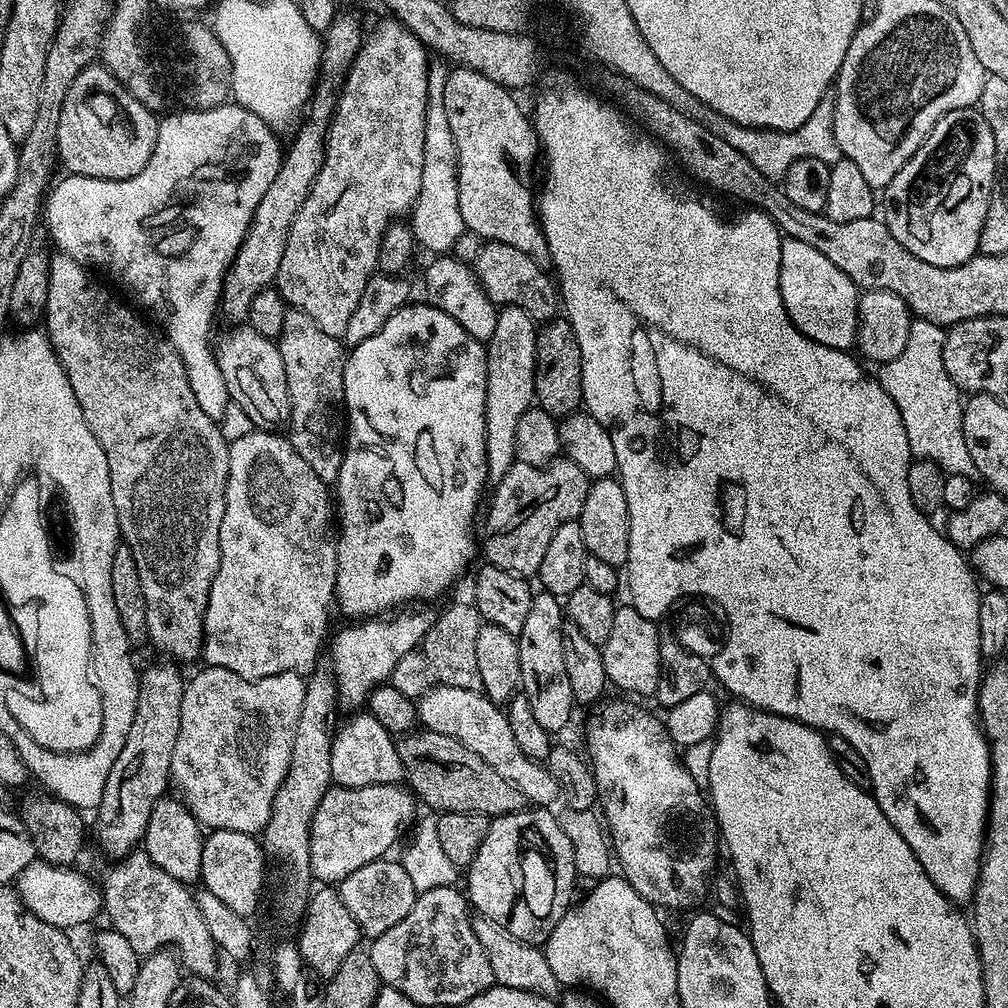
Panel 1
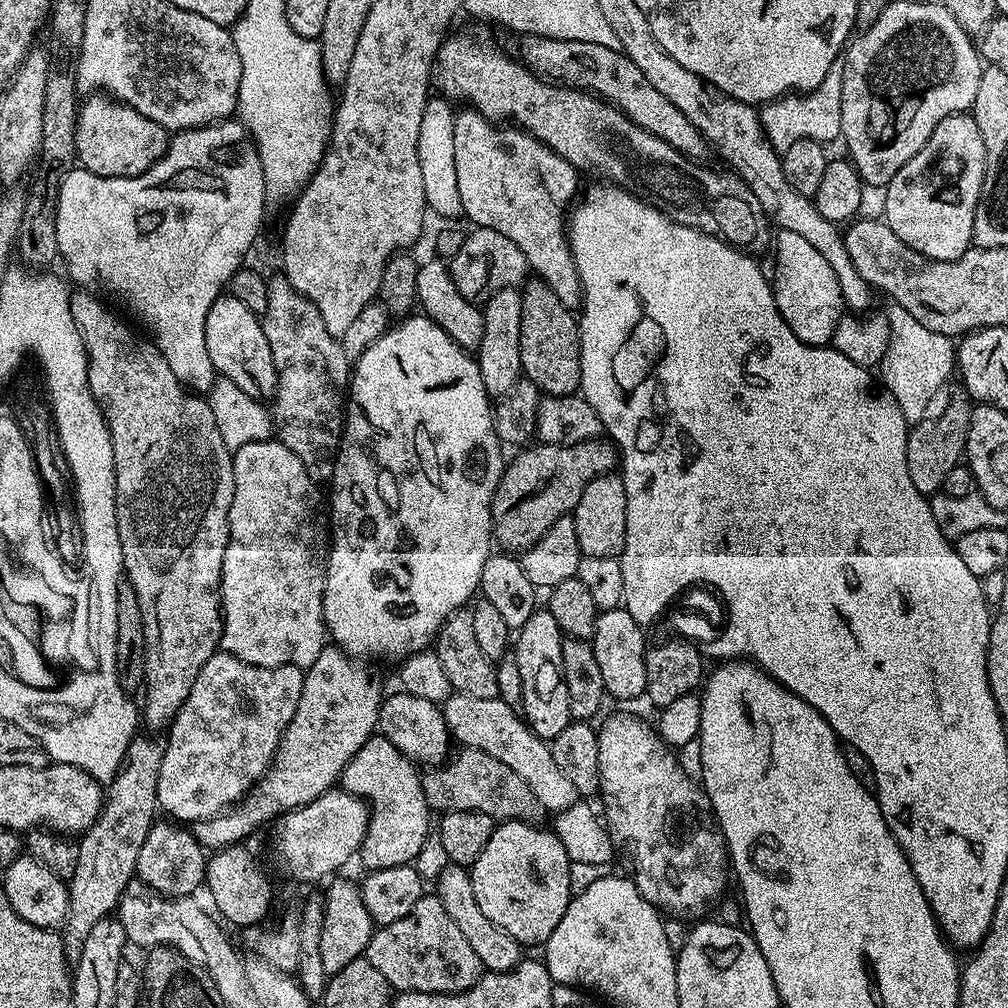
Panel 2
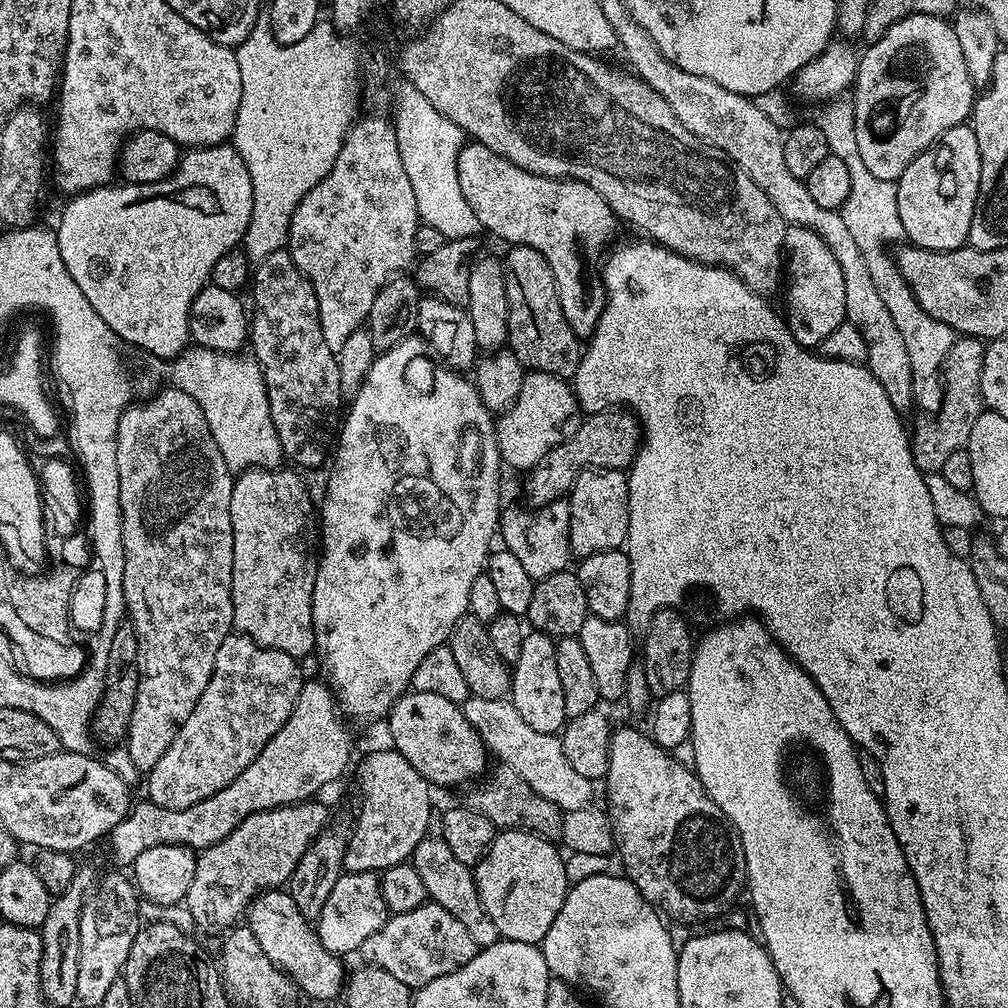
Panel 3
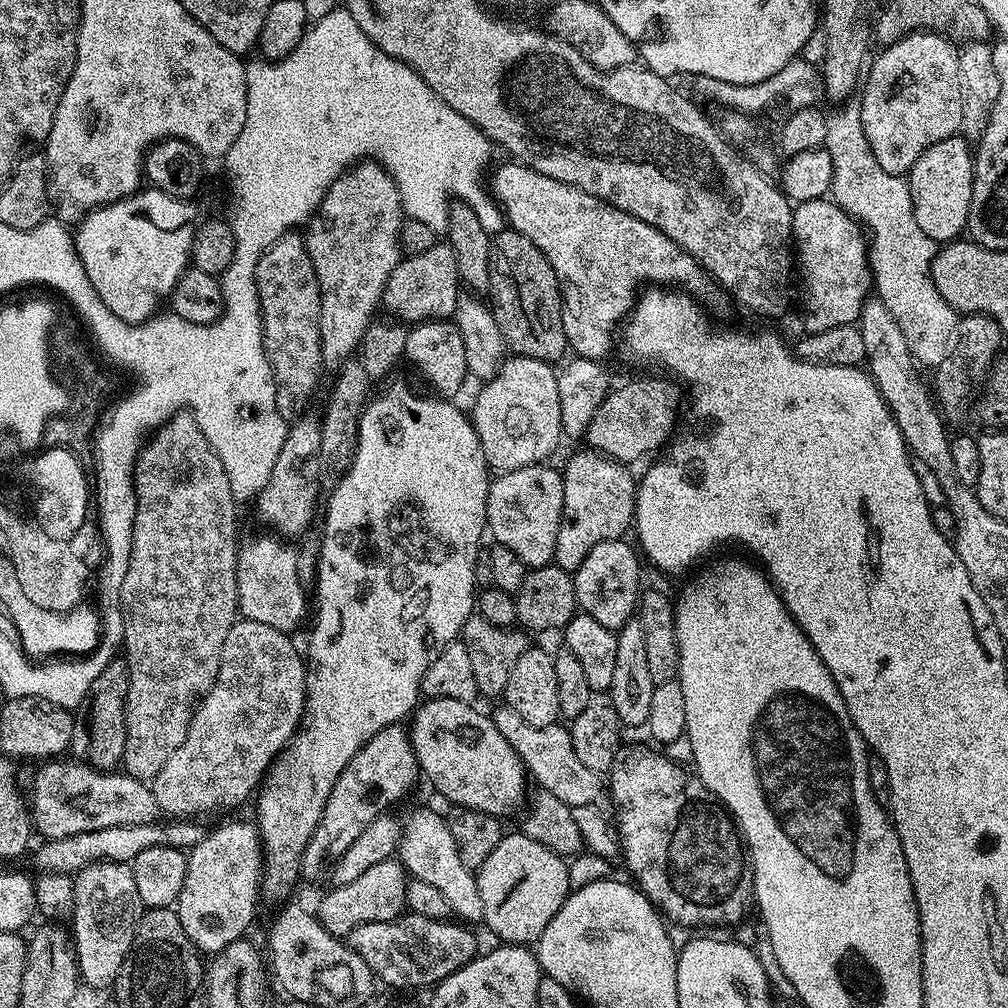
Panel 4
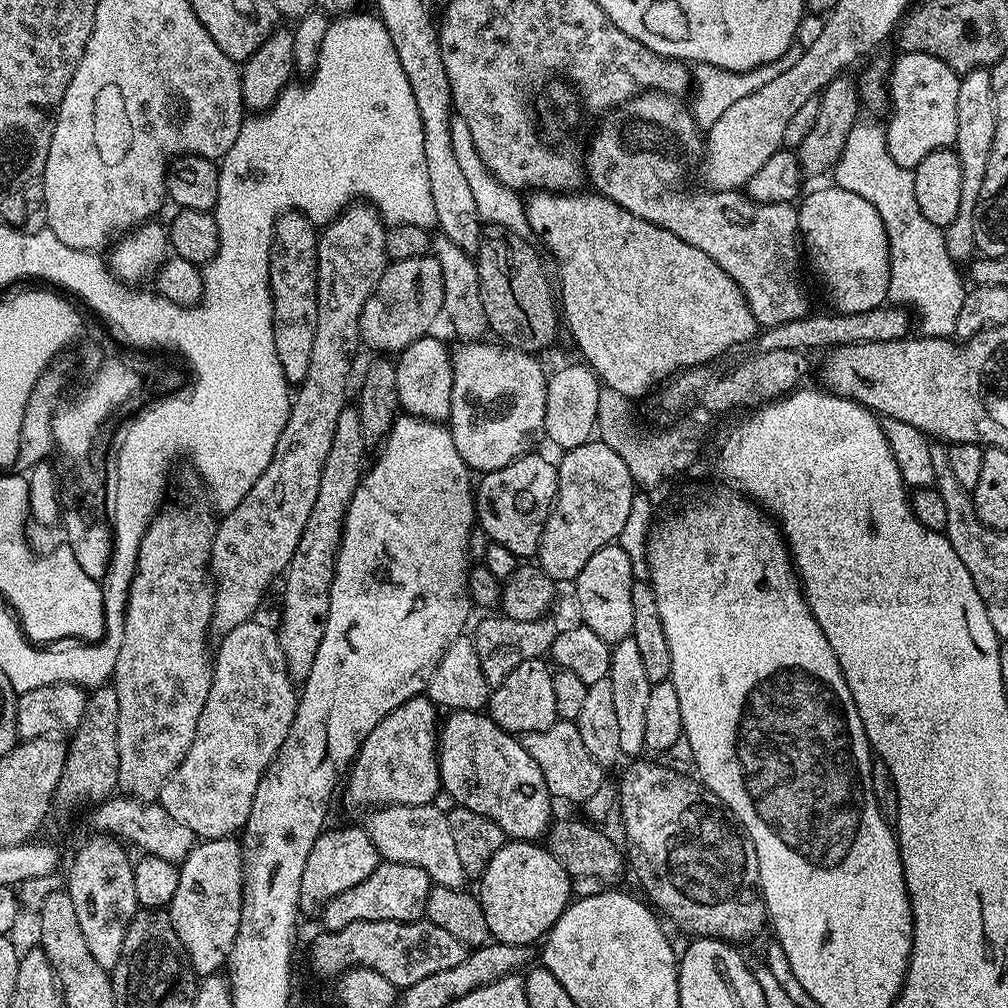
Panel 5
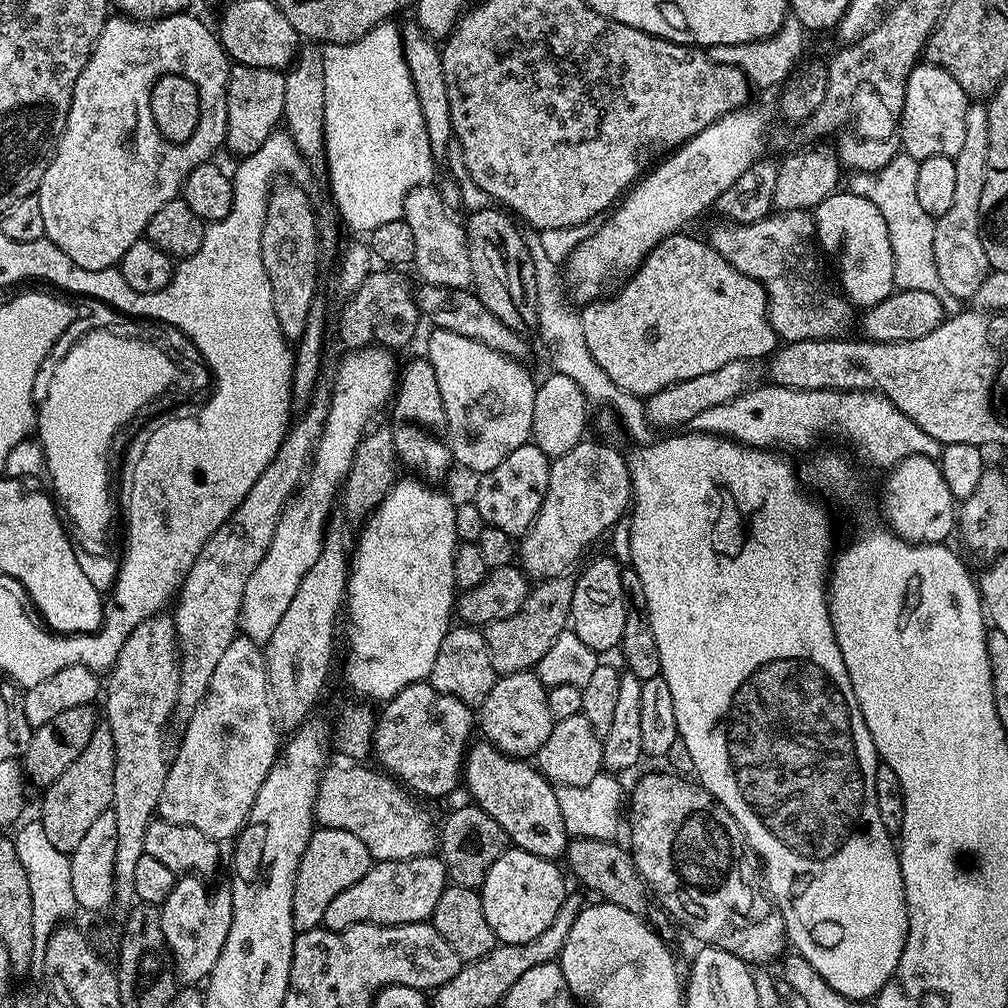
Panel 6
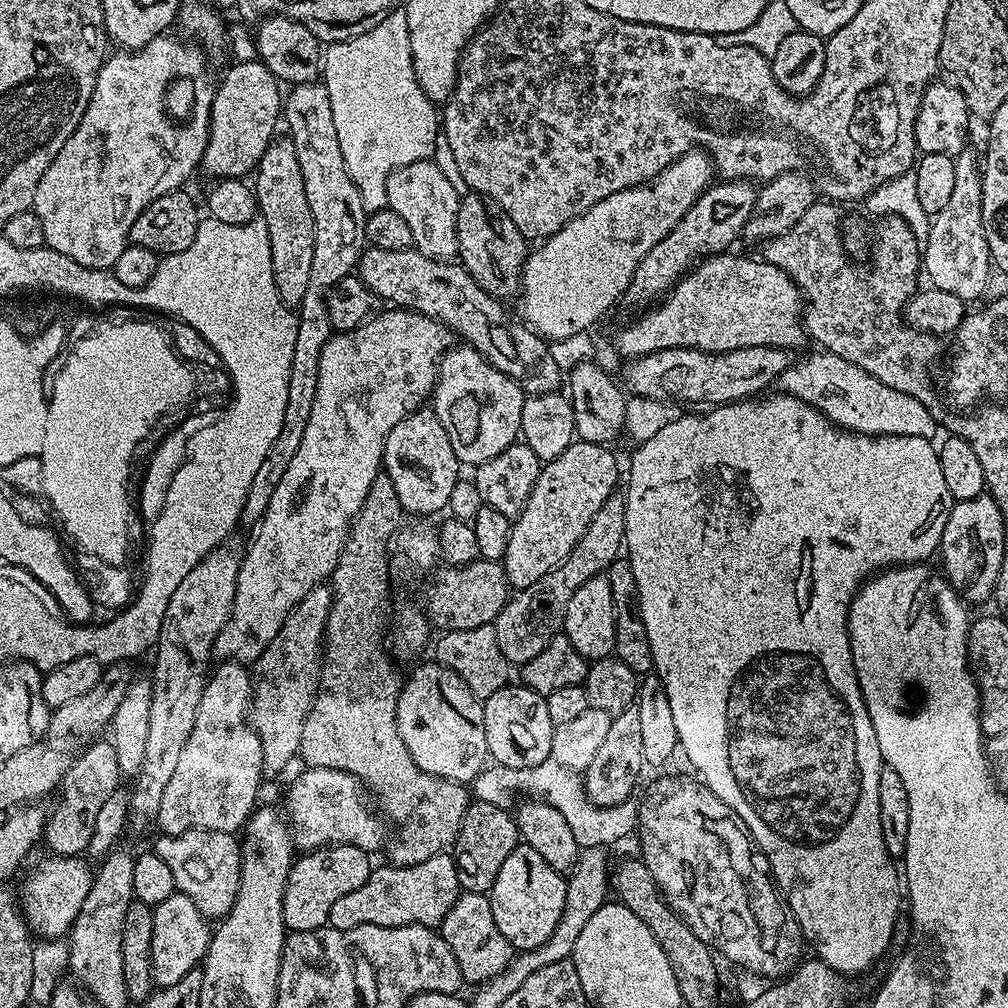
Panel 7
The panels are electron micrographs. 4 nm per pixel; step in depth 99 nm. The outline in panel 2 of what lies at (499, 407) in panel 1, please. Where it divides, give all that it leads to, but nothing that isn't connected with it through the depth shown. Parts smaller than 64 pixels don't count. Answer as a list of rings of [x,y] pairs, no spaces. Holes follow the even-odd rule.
[[[498,288],[482,304],[484,314],[482,342],[475,353],[475,358],[476,363],[480,365],[484,389],[492,398],[506,395],[522,378],[520,370],[522,304],[520,298],[521,293],[516,288]]]

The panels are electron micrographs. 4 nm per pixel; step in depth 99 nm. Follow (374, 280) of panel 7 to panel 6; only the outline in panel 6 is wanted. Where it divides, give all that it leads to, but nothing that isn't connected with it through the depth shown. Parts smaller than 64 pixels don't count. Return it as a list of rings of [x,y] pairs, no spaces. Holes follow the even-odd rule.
[[[424,284],[421,289],[416,292],[416,303],[420,305],[421,313],[433,320],[431,323],[435,327],[454,330],[454,334],[462,334],[465,338],[474,338],[474,342],[482,342],[482,346],[490,346],[490,350],[498,350],[498,354],[511,360],[527,361],[528,344],[524,341],[527,339],[521,333],[510,330],[510,326],[498,322],[498,318],[482,306],[475,291],[440,288],[437,284]]]

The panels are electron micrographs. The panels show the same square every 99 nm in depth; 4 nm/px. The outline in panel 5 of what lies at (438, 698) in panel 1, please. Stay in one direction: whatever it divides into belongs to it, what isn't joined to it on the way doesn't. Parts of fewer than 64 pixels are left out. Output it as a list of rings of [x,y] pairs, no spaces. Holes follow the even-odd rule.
[[[557,719],[550,730],[523,733],[522,743],[526,754],[538,762],[538,770],[542,770],[542,778],[546,778],[546,786],[557,801],[579,800],[585,802],[599,788],[606,784],[605,765],[594,762],[582,743],[582,734],[578,734],[578,726],[570,720]]]

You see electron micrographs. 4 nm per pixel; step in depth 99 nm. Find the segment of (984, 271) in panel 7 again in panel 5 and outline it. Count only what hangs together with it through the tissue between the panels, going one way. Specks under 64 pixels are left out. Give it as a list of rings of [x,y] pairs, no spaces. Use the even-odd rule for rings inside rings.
[[[976,68],[973,72],[963,73],[958,86],[958,134],[954,145],[958,162],[962,162],[962,202],[958,206],[958,214],[944,229],[946,250],[955,262],[971,261],[976,252],[974,206],[978,202],[978,194],[982,194],[982,182],[986,182],[986,162],[990,162],[995,129],[996,95],[992,89],[991,71]]]

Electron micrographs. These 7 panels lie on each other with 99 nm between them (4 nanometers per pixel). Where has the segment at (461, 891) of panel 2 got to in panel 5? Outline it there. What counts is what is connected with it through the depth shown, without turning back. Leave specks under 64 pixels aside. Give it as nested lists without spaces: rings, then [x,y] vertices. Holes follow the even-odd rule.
[[[431,803],[422,806],[386,804],[373,812],[376,813],[366,823],[366,831],[381,861],[406,862],[410,866],[418,866],[426,870],[433,885],[441,884],[458,889],[465,887],[466,877],[454,847],[454,838],[450,835],[447,813],[436,810]]]

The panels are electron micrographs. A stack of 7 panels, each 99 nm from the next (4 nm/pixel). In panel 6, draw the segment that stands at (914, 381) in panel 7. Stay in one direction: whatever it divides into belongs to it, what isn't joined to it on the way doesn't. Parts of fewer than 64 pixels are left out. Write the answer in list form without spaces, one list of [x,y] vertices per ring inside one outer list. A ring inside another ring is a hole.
[[[799,208],[789,212],[776,212],[753,224],[720,223],[724,224],[716,224],[706,233],[708,243],[714,250],[718,250],[718,254],[722,254],[722,258],[726,258],[726,262],[730,262],[730,266],[734,266],[734,270],[754,278],[762,285],[768,296],[768,321],[781,341],[835,340],[843,337],[847,333],[844,331],[851,324],[853,327],[854,308],[848,297],[839,291],[831,292],[820,277],[820,264],[816,261],[817,249],[813,244],[816,240],[816,222],[811,211]]]

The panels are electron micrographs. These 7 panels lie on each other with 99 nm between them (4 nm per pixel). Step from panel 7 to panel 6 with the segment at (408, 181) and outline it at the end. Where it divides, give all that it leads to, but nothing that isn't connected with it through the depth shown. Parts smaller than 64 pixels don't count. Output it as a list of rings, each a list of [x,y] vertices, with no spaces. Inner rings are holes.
[[[431,183],[419,184],[406,194],[402,219],[414,234],[414,264],[420,267],[421,281],[424,284],[437,284],[440,288],[468,290],[472,288],[468,239],[464,233],[464,224],[451,215],[455,216],[440,197],[439,187]]]

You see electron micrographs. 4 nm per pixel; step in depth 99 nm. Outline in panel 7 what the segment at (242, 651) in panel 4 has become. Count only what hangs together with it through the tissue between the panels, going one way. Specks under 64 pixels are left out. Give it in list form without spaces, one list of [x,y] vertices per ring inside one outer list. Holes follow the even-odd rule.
[[[220,662],[211,669],[208,684],[202,690],[202,702],[198,702],[194,730],[190,730],[190,739],[162,793],[162,806],[158,806],[156,824],[163,835],[173,836],[195,828],[236,834],[247,825],[250,813],[258,804],[256,795],[260,792],[260,780],[265,777],[260,735],[250,727],[252,682],[249,669],[239,662]]]

